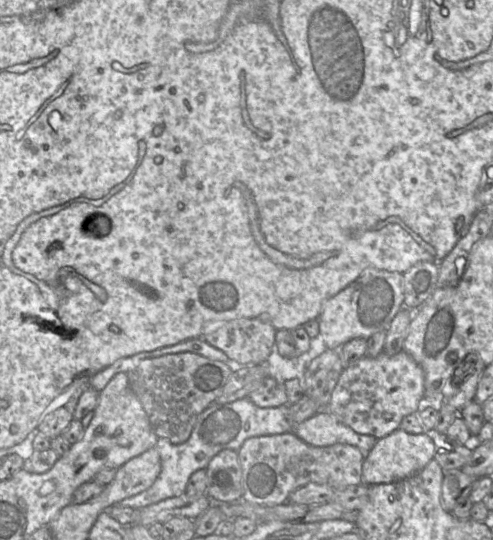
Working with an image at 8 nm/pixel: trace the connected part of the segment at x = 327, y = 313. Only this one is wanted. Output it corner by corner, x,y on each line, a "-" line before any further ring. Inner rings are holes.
368,268
354,282
323,303
317,318
321,342
328,350
339,350
352,339
368,340
380,331
387,331
402,308
404,308
403,273

